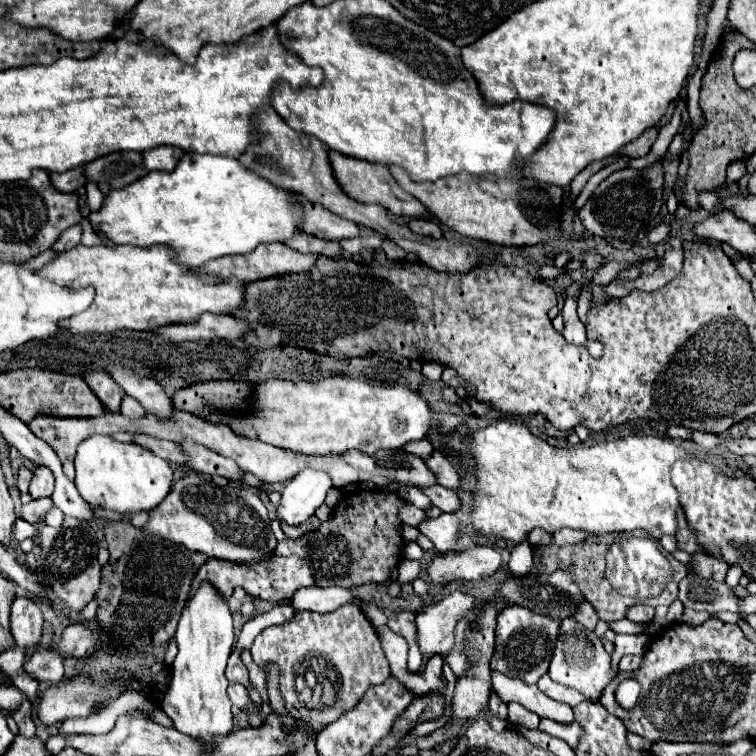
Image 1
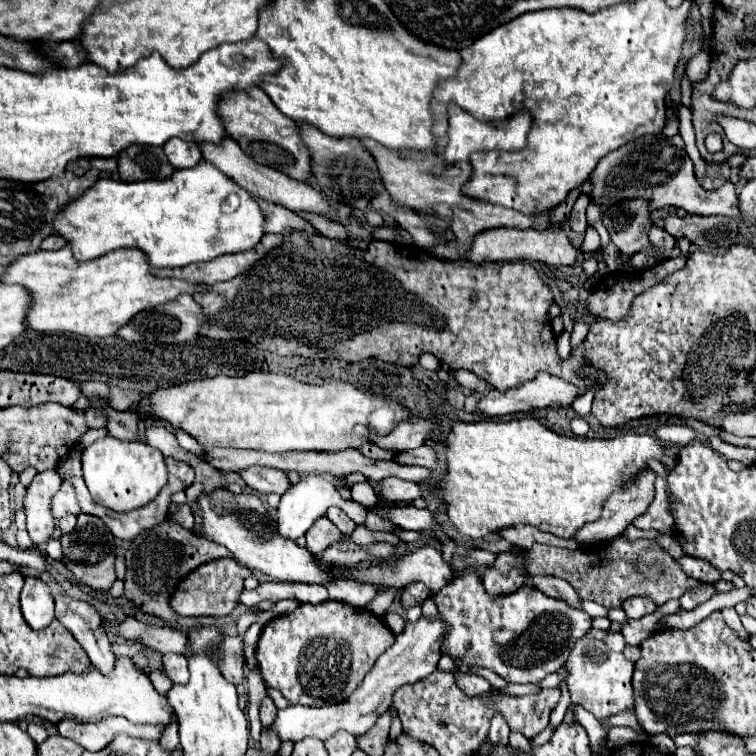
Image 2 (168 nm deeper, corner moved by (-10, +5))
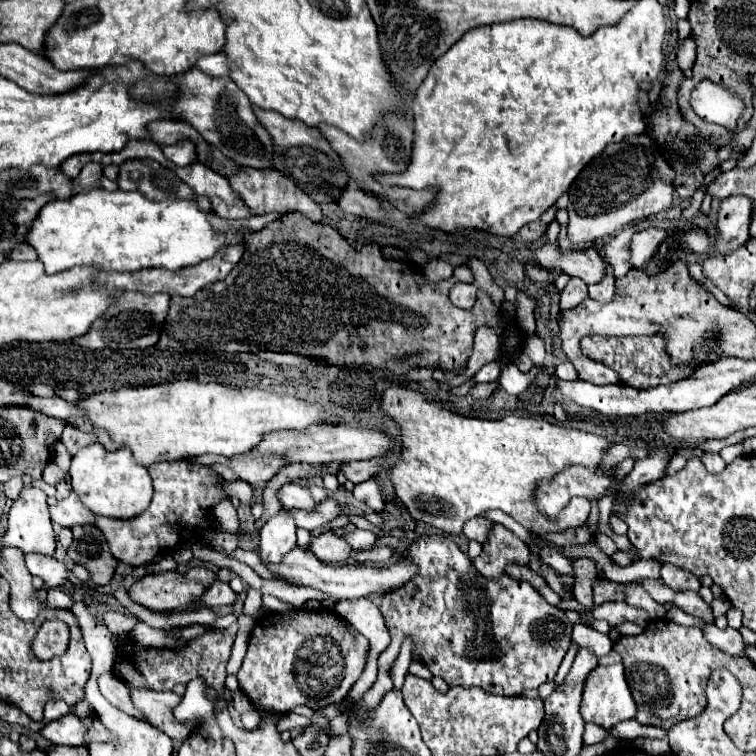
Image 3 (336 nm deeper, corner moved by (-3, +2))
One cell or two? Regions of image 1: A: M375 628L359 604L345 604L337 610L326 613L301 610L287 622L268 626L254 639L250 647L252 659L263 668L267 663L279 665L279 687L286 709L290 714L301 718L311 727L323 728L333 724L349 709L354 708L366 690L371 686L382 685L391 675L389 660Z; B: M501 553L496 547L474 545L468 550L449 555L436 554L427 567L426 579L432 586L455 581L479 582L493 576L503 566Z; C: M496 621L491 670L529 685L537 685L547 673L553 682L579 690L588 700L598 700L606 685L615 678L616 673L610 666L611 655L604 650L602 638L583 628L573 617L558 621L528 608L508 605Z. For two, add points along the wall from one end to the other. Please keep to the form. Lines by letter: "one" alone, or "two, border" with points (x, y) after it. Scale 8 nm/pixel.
A: one
B: one
C: two, border (560, 621), (554, 647), (547, 672)

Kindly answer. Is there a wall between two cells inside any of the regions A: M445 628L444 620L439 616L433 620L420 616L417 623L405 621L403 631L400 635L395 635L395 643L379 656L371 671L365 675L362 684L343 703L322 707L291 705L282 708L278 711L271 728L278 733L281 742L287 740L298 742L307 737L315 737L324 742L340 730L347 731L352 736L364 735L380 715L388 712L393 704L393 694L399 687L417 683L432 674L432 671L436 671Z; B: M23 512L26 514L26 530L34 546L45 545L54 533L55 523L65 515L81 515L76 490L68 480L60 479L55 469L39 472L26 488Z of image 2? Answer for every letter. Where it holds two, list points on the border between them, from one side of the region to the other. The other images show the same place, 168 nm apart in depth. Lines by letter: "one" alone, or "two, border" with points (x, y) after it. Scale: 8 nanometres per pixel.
A: one
B: two, border (63, 480), (50, 503), (52, 516), (56, 520)

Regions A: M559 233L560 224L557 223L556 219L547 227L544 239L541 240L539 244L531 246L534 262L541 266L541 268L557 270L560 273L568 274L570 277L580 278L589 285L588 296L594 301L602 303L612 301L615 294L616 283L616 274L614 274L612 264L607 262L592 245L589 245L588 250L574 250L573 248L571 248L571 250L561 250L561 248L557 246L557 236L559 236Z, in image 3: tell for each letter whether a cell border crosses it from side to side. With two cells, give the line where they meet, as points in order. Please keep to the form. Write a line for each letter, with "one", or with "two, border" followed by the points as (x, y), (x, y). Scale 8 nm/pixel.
A: two, border (600, 255), (599, 257), (604, 266), (603, 276), (598, 281), (589, 285)

